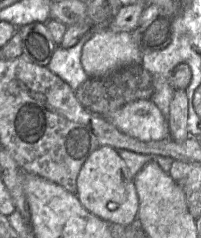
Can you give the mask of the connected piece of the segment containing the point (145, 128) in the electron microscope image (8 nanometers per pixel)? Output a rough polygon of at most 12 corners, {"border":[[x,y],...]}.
{"border":[[151,100],[130,102],[106,119],[141,141],[169,137]]}

